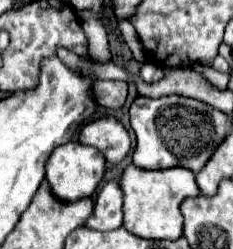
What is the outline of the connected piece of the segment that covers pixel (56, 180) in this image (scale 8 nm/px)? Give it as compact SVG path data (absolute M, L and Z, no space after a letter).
M67 142L67 144L61 144L59 148L55 148L55 152L51 152L51 156L45 162L45 170L47 170L45 178L49 180L49 186L55 192L55 196L59 196L61 200L67 200L67 202L75 202L75 200L79 200L83 196L91 196L95 192L95 188L101 182L103 172L105 172L105 160L97 148L91 148L91 146L85 146L79 142Z

